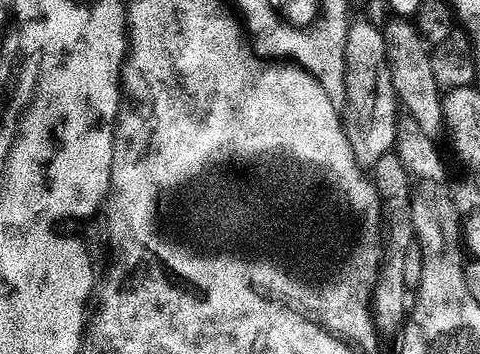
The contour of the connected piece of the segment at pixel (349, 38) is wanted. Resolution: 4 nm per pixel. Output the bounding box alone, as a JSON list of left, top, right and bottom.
[342,19,398,170]

